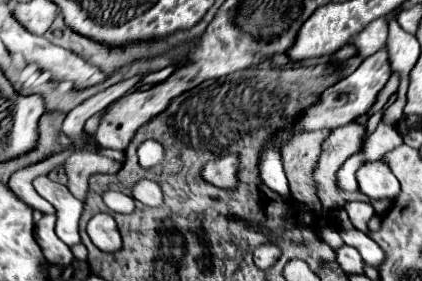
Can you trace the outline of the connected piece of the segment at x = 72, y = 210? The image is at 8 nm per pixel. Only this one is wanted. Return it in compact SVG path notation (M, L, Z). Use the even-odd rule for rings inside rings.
M46 175L36 177L33 185L38 194L57 210L57 224L55 224L57 236L69 246L77 244L79 242L77 222L83 210L83 202L77 200L65 185L52 181Z

